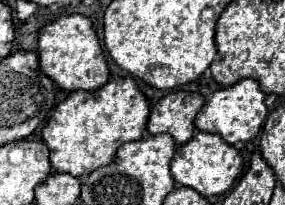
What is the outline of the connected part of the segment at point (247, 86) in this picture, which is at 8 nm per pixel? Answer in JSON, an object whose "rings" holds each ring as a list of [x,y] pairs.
{"rings":[[[252,78],[240,80],[234,86],[222,88],[218,92],[214,92],[212,100],[206,102],[202,106],[202,110],[196,116],[196,128],[204,130],[204,132],[216,132],[220,134],[228,144],[236,144],[236,142],[248,142],[252,138],[256,138],[256,134],[262,130],[262,124],[268,116],[268,108],[264,104],[266,94],[260,90],[260,84]]]}

